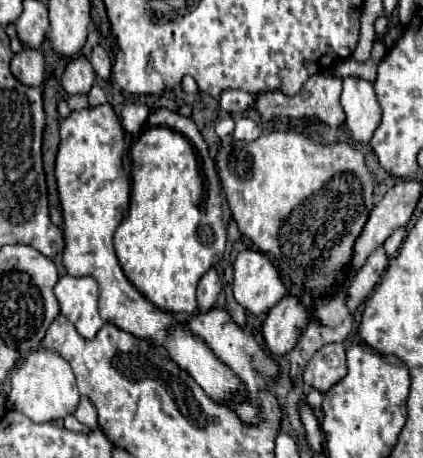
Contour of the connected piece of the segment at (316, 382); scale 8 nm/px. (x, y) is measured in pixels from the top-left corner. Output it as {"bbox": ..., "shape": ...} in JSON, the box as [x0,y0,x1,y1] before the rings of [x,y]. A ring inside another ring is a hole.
{"bbox":[303,344,347,392],"shape":[[[325,344],[317,350],[303,372],[303,380],[313,388],[327,392],[347,374],[347,358],[343,344]]]}

